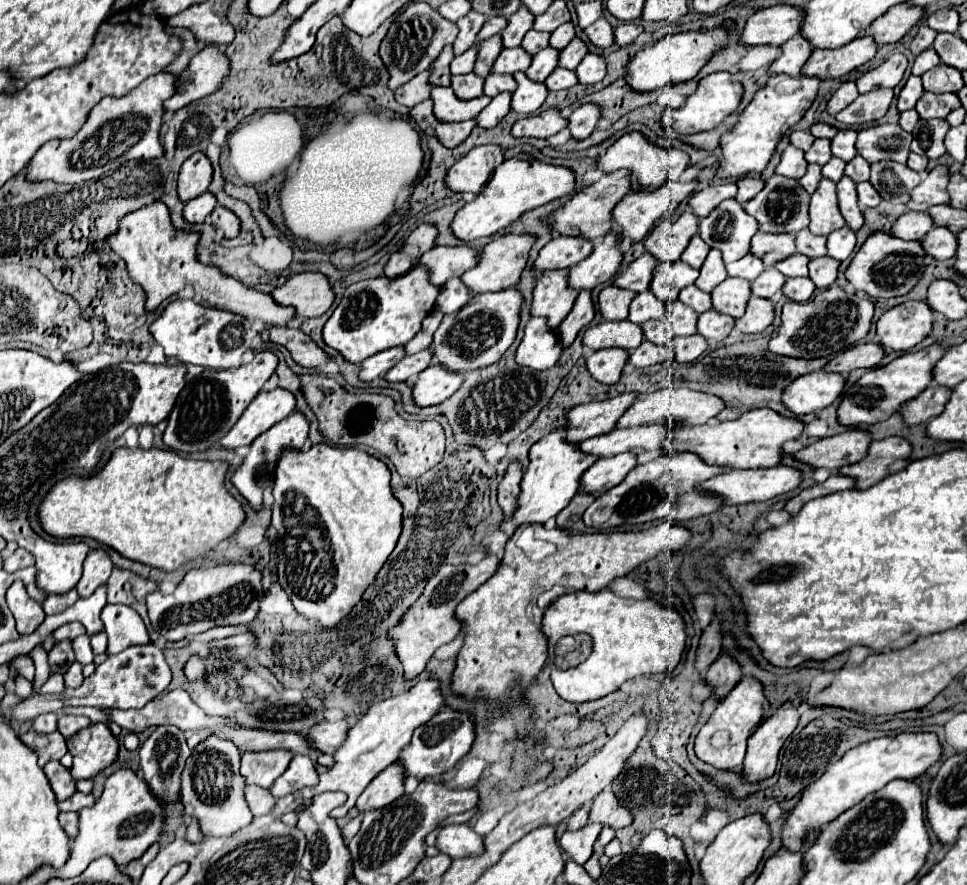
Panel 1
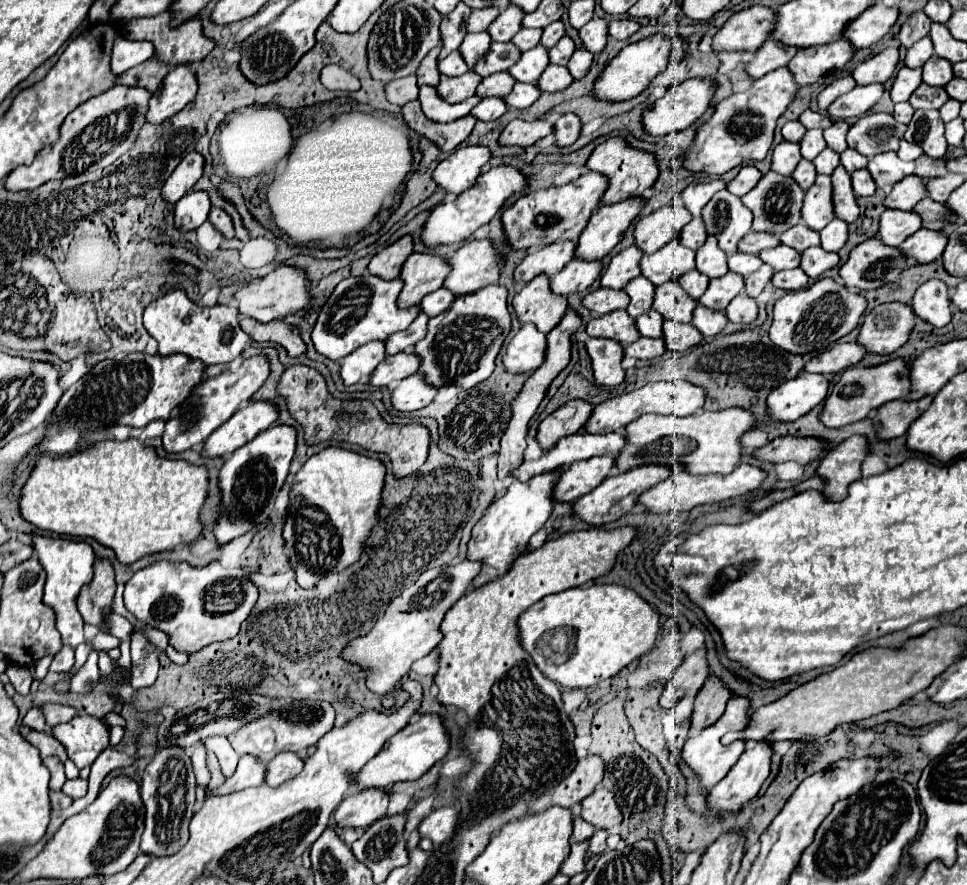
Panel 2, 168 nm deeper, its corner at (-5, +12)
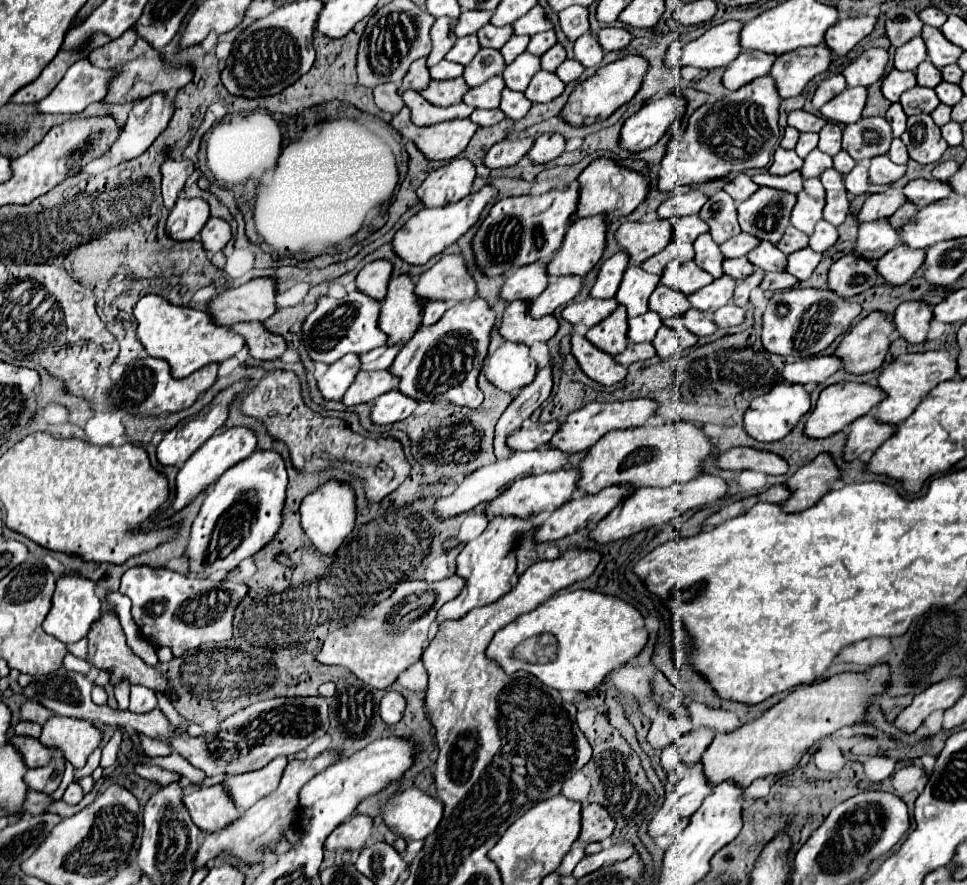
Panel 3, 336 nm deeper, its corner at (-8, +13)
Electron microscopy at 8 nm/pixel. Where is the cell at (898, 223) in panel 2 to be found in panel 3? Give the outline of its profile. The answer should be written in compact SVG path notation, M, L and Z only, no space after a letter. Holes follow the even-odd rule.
M883 218L883 220L875 220L871 224L859 226L853 254L875 262L885 252L889 252L895 244L899 244L899 230L891 228L891 224L887 224L887 218Z

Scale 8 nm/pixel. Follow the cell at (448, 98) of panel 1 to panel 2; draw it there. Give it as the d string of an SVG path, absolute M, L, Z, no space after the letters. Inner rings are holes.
M422 85L418 99L420 99L422 109L424 109L424 113L428 115L428 119L440 121L440 123L448 123L448 121L452 121L452 119L464 117L464 115L468 115L468 113L472 111L472 107L474 107L476 103L480 103L480 97L478 97L478 95L472 95L472 97L468 97L468 99L464 99L464 101L452 105L452 103L444 101L444 99L438 95L436 87L432 87L432 85Z

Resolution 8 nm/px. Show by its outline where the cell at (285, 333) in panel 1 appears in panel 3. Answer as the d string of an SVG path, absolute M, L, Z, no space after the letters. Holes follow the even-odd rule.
M261 322L233 324L231 330L245 338L249 354L255 360L277 360L287 350L287 344L283 344L279 336L271 336L271 332L263 332Z

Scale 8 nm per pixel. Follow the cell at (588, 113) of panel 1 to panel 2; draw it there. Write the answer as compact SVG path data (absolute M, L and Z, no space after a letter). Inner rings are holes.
M564 113L556 123L554 123L554 131L556 131L556 143L560 147L572 145L578 137L580 137L580 129L582 129L582 121L576 113Z

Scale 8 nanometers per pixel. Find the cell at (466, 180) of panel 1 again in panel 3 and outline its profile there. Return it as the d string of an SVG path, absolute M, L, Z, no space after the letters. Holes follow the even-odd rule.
M455 158L449 164L433 170L423 180L423 184L417 188L419 202L427 208L459 202L463 196L471 194L473 180L475 166L467 158Z

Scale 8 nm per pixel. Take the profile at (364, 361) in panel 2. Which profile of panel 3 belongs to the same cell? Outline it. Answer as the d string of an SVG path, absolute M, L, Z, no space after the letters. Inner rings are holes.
M343 356L335 364L329 366L329 370L317 378L317 388L323 396L323 400L341 400L343 392L349 388L353 376L359 372L359 356Z

